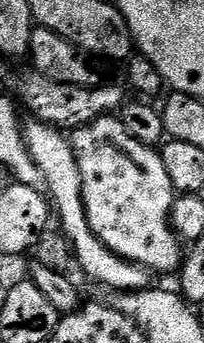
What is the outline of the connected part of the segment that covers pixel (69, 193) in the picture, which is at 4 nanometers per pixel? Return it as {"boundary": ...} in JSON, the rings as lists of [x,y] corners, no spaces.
{"boundary":[[[30,118],[28,122],[23,127],[25,144],[35,165],[39,165],[39,169],[47,181],[49,186],[47,195],[51,200],[52,210],[55,212],[56,218],[57,215],[61,218],[59,227],[73,249],[76,266],[82,267],[95,282],[102,283],[105,287],[111,287],[113,291],[146,290],[150,286],[150,272],[146,271],[144,267],[139,267],[115,253],[111,253],[111,249],[107,249],[107,245],[103,245],[103,241],[99,241],[99,237],[95,237],[95,233],[91,233],[91,227],[87,225],[85,206],[82,203],[81,175],[78,173],[78,165],[68,138],[56,127],[40,123],[38,119]]]}

